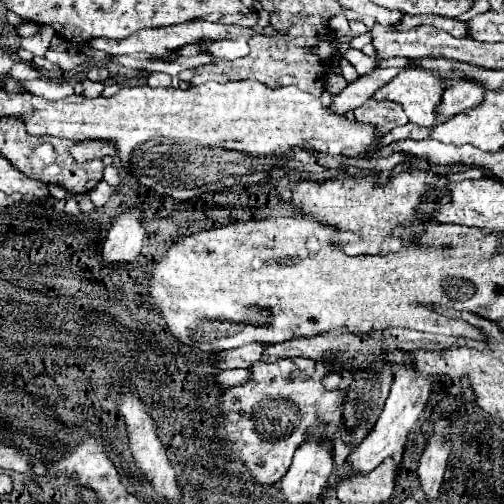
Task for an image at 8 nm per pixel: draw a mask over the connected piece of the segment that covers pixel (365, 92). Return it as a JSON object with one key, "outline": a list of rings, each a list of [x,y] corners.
{"outline":[[[376,68],[370,74],[360,76],[356,82],[348,84],[340,94],[334,96],[330,110],[338,116],[346,116],[350,110],[362,106],[366,100],[370,100],[376,90],[380,90],[382,86],[386,86],[400,70],[398,68]]]}

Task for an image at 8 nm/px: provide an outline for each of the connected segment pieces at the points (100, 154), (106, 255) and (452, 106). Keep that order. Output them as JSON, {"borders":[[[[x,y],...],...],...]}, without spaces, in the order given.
{"borders":[[[[86,142],[86,144],[74,144],[70,148],[70,156],[76,162],[88,162],[94,158],[104,158],[104,156],[116,156],[116,150],[110,142]]],[[[140,206],[120,210],[120,216],[112,222],[108,236],[102,242],[104,266],[122,266],[136,260],[146,236],[140,216],[142,216]]],[[[458,80],[454,82],[448,90],[444,90],[442,102],[438,104],[438,120],[436,124],[444,124],[450,118],[454,118],[454,114],[466,112],[468,108],[480,104],[484,100],[484,88],[478,88],[478,84],[470,84],[466,80]]]]}

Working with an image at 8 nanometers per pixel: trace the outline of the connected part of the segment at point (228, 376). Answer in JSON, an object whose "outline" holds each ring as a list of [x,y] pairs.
{"outline":[[[226,370],[220,372],[220,376],[216,378],[216,384],[222,388],[230,388],[230,386],[238,386],[248,378],[248,370]]]}

